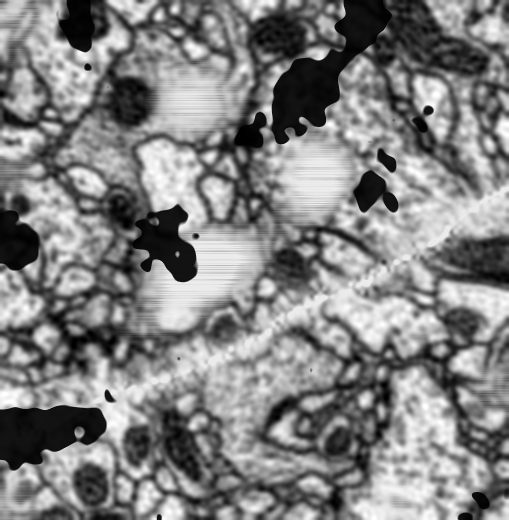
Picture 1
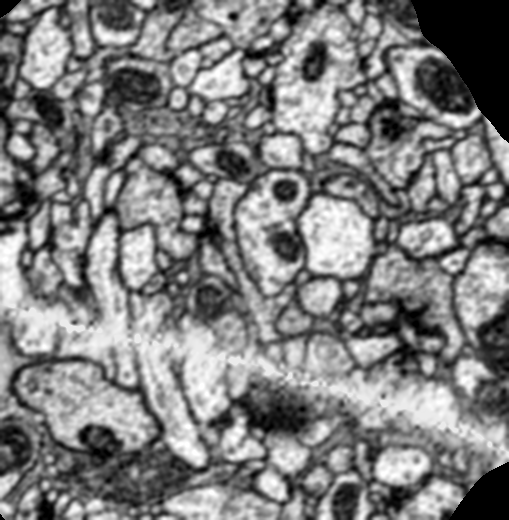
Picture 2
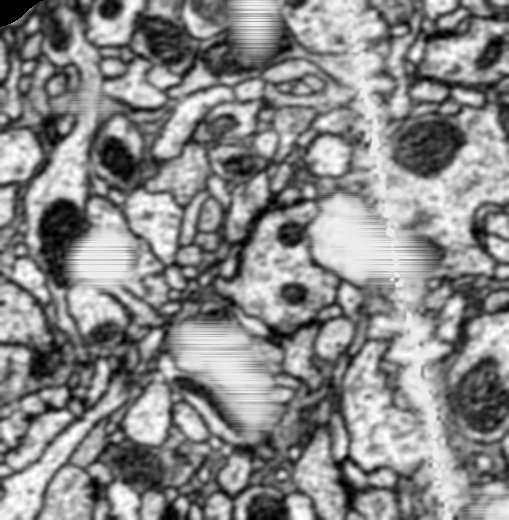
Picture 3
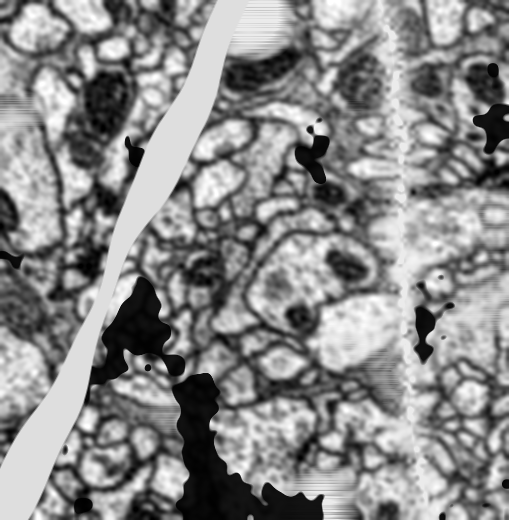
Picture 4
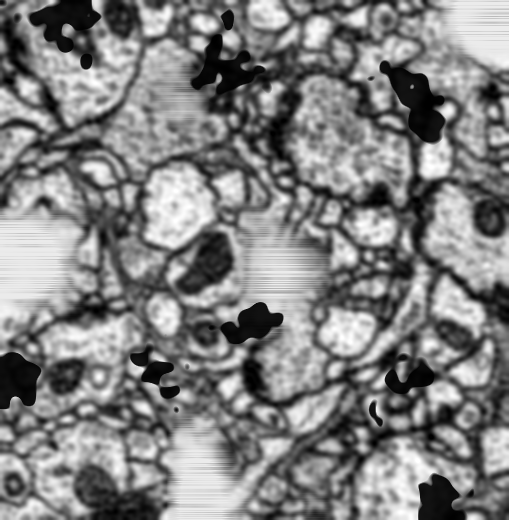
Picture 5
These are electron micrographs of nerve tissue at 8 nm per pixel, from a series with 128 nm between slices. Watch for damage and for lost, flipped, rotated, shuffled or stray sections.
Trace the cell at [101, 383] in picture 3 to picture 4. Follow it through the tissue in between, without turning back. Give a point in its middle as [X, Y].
[73, 222]

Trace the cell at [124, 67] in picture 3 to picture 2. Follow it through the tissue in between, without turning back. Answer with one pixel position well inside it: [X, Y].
[65, 87]

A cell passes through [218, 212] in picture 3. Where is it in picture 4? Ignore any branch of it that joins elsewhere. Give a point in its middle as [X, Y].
[263, 157]

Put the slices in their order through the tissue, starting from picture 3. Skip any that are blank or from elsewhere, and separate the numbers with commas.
3, 4, 2, 5, 1

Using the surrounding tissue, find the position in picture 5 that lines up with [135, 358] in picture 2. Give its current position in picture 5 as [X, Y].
[418, 266]

